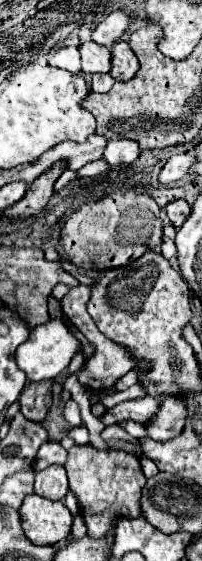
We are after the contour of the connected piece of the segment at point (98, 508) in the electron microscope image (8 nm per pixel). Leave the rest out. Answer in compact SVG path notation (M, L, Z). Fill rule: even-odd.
M72 446L68 450L68 462L64 464L72 492L80 502L84 522L88 526L88 538L102 538L112 530L112 522L120 518L140 516L140 488L146 478L140 468L140 460L134 454L122 450L96 450L94 446Z

